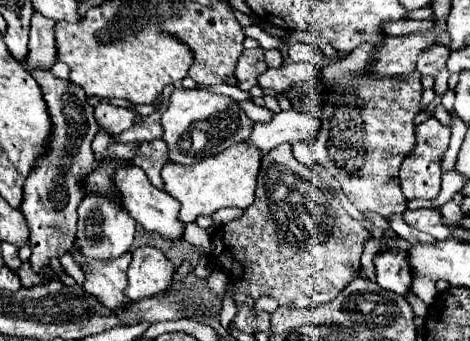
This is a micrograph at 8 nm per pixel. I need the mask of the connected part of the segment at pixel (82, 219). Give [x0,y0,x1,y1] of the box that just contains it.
[75,192,135,260]

